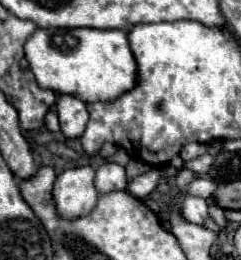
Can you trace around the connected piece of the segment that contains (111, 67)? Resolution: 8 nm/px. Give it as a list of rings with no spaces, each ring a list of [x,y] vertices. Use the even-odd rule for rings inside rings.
[[[36,28],[24,44],[24,54],[38,86],[82,98],[82,102],[116,100],[136,84],[136,62],[122,30]]]

